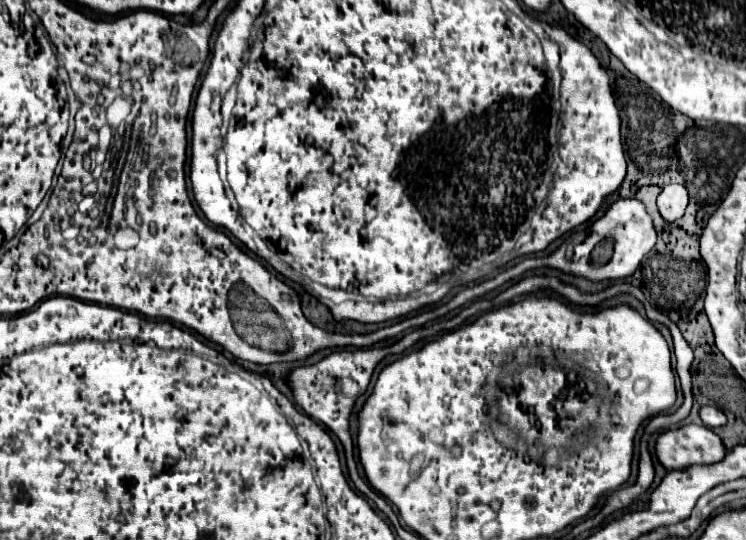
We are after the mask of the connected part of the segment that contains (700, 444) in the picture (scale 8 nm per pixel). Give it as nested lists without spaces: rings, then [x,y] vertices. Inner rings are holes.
[[[688,424],[662,432],[656,442],[656,456],[666,470],[684,470],[692,464],[722,462],[726,446],[710,428]]]

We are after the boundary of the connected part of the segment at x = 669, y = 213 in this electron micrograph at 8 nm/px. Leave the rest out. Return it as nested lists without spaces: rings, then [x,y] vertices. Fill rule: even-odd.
[[[670,182],[668,186],[664,186],[664,190],[660,192],[660,196],[657,198],[657,206],[668,222],[674,222],[676,218],[680,218],[680,214],[688,206],[686,186],[678,184],[678,182]]]

